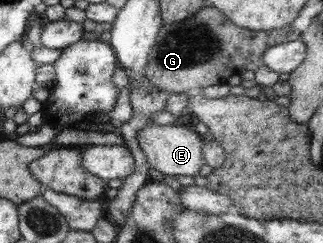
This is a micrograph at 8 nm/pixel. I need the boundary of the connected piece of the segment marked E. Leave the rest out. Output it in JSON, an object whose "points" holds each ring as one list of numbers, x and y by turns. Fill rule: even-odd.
{"points":[[153,121,147,124,139,133,138,140,154,175,195,176,205,163,203,161,203,139,192,127,189,121,179,124,158,124]]}

